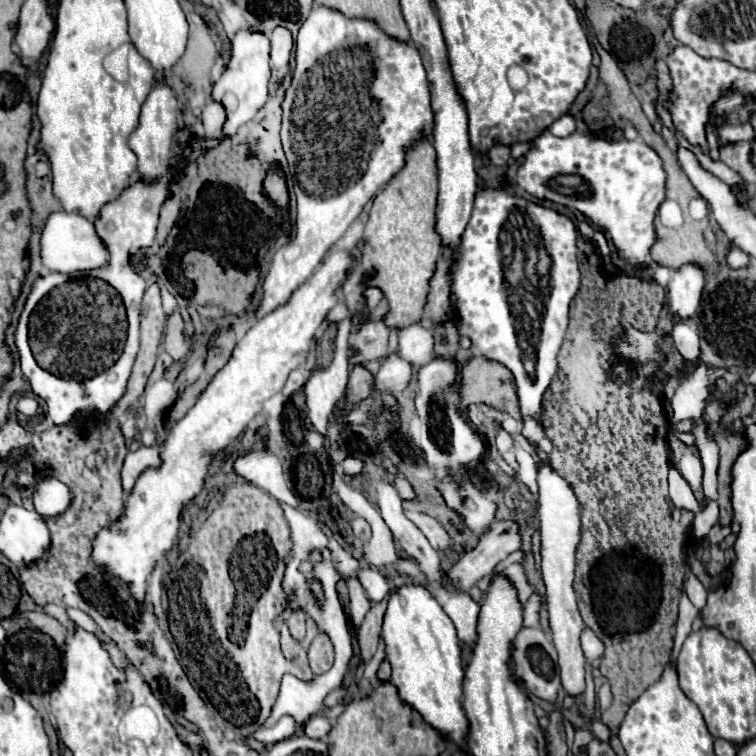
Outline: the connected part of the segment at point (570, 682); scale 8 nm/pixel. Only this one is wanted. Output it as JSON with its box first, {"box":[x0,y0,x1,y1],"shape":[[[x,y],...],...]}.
{"box":[538,462,586,696],"shape":[[[548,462],[538,464],[538,488],[540,488],[540,530],[542,530],[542,576],[546,584],[546,604],[550,614],[550,630],[552,642],[558,650],[558,664],[560,664],[560,678],[562,688],[568,696],[582,696],[586,682],[586,660],[580,646],[580,630],[582,630],[582,616],[578,612],[576,594],[572,588],[574,582],[574,554],[580,540],[580,512],[578,500],[558,476]]]}

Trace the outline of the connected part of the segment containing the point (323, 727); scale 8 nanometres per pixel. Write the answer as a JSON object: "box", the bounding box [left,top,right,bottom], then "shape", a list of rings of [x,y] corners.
{"box":[304,714,332,738],"shape":[[[316,714],[304,724],[304,734],[308,738],[324,738],[326,732],[330,732],[330,728],[332,728],[332,724],[322,714]]]}

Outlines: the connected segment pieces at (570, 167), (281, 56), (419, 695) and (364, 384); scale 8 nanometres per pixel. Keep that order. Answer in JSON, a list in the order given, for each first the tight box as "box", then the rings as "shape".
[{"box":[518,130,666,266],"shape":[[[548,130],[542,132],[542,136],[536,138],[536,146],[522,158],[518,166],[518,186],[524,188],[528,194],[540,198],[540,200],[552,200],[558,204],[564,204],[568,208],[580,210],[596,228],[602,228],[606,236],[612,238],[618,254],[622,260],[630,262],[632,266],[646,264],[646,258],[650,256],[650,246],[654,244],[654,214],[664,200],[664,182],[666,174],[662,168],[662,162],[658,160],[658,154],[642,140],[612,140],[606,142],[600,136],[594,134],[570,134],[566,138],[552,136]]]},{"box":[270,26,294,78],"shape":[[[278,26],[272,36],[270,36],[270,44],[272,44],[272,52],[270,52],[270,58],[272,58],[272,68],[274,68],[274,76],[282,78],[286,72],[288,72],[288,58],[290,58],[290,52],[294,48],[294,42],[292,42],[292,36],[286,28]]]},{"box":[382,582,466,744],"shape":[[[410,582],[398,586],[396,592],[390,594],[384,622],[382,622],[382,640],[386,644],[386,660],[390,662],[392,668],[392,684],[396,684],[400,698],[408,704],[412,704],[422,718],[438,728],[446,738],[454,740],[456,744],[462,744],[462,728],[466,728],[466,716],[462,716],[462,658],[460,658],[460,646],[458,646],[458,636],[452,620],[446,616],[442,606],[436,602],[436,598],[430,594],[430,590],[422,584]]]},{"box":[346,368,374,402],"shape":[[[354,368],[354,372],[350,374],[350,380],[348,380],[348,388],[346,388],[348,402],[358,402],[358,400],[374,394],[372,384],[374,384],[374,378],[370,376],[370,372],[366,372],[362,368]]]}]

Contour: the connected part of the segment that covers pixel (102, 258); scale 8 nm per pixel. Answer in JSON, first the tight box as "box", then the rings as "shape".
{"box":[40,212,106,274],"shape":[[[52,212],[46,218],[40,236],[40,256],[42,264],[48,270],[62,274],[86,272],[106,264],[106,248],[102,248],[102,240],[94,236],[94,224],[84,216],[66,214],[66,212]]]}

